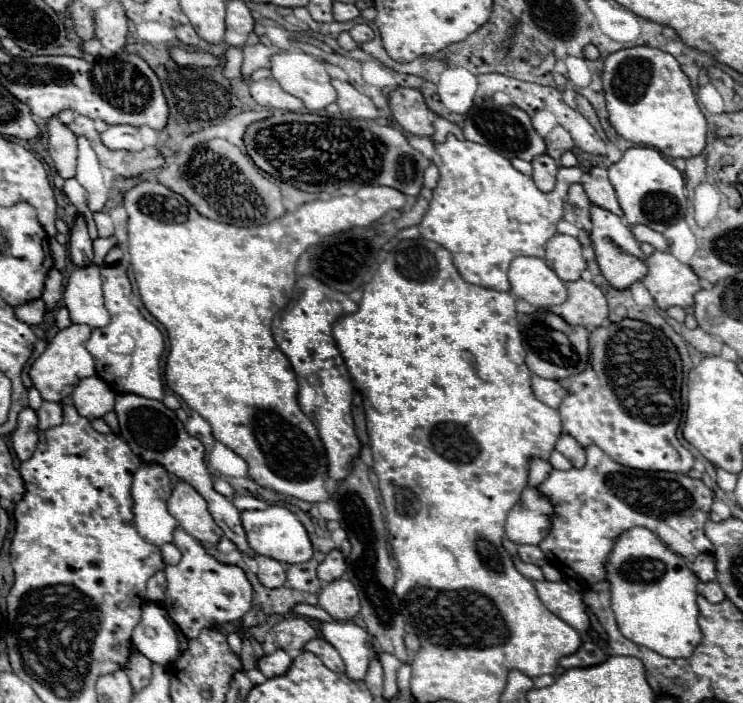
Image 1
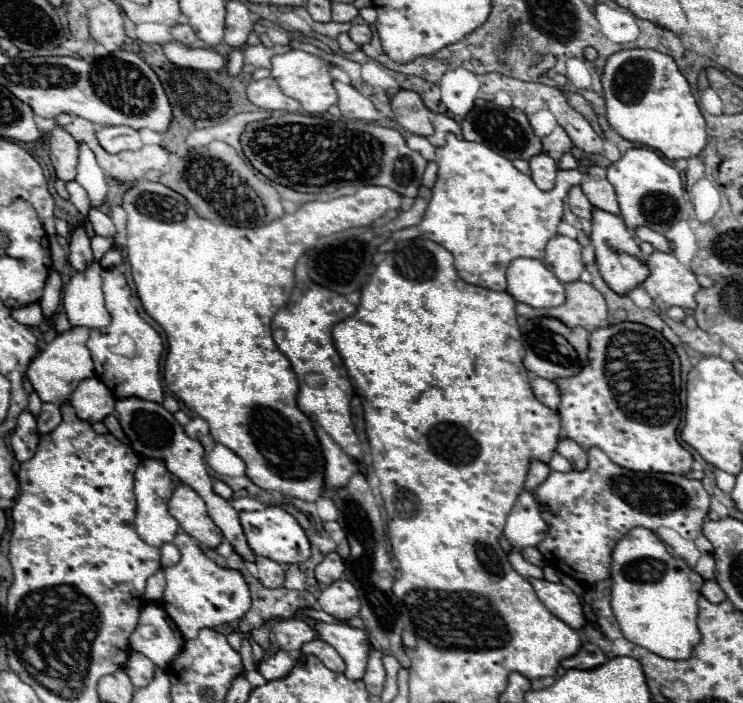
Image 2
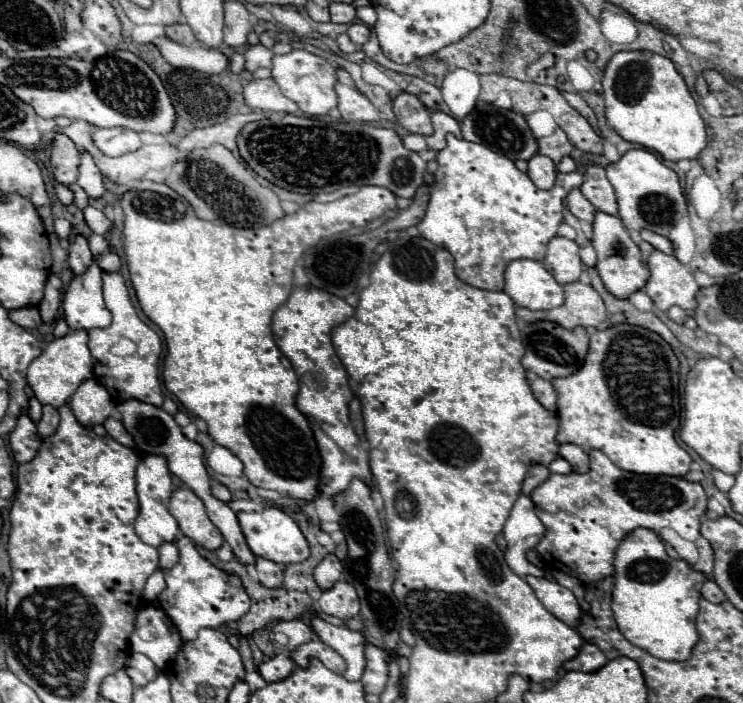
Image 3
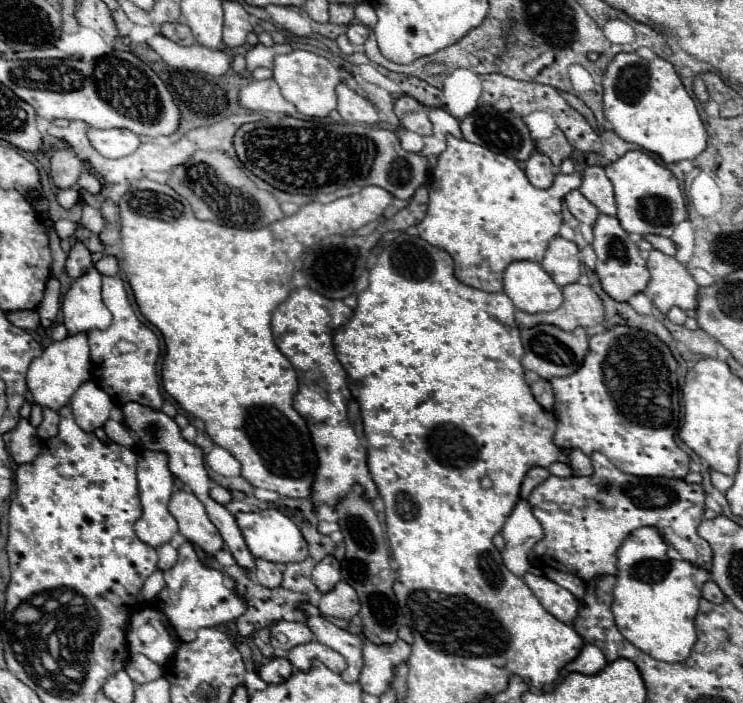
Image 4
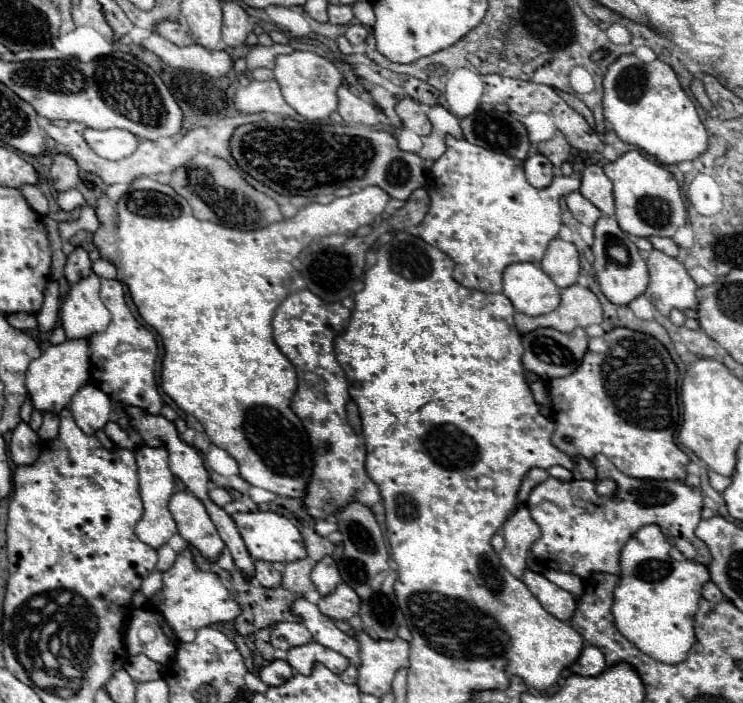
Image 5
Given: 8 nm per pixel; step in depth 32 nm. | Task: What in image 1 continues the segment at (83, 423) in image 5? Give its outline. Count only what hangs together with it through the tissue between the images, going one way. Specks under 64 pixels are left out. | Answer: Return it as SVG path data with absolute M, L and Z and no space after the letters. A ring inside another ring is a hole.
M98 376L80 380L80 384L72 392L76 410L88 420L102 418L106 412L114 410L114 398L116 394L112 392L112 388L108 388L108 384L104 384L104 380L100 380Z

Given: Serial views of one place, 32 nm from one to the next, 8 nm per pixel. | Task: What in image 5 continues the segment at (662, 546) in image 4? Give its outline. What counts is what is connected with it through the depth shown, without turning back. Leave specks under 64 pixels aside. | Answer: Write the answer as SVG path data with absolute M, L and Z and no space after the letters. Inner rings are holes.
M660 526L640 528L620 554L620 584L614 590L614 624L622 636L636 644L644 654L664 664L686 660L694 638L694 614L698 610L702 584L710 580L708 568L694 560L678 562L670 556L670 542Z

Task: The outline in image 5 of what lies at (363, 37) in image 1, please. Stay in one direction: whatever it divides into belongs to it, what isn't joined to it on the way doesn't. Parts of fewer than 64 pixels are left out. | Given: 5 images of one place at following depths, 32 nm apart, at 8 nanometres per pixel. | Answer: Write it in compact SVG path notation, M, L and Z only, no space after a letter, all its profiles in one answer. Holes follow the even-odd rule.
M350 24L344 36L348 38L348 42L350 42L352 46L356 46L356 44L364 42L364 38L368 36L368 28L366 28L366 26L362 26L362 24Z

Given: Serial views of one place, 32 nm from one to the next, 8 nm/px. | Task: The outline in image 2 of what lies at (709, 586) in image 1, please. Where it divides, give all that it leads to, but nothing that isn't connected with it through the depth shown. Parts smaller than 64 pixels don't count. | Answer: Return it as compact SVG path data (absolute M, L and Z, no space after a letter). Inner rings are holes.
M706 580L700 592L702 592L702 596L704 596L706 600L710 600L710 602L714 602L714 604L718 604L718 602L722 602L722 600L726 598L716 580Z

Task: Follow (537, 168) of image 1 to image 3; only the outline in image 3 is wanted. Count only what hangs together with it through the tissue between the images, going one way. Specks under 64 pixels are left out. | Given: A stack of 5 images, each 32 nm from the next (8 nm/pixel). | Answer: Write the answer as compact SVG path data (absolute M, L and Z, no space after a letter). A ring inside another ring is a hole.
M536 154L536 156L532 156L532 160L528 160L528 176L538 188L548 190L554 186L556 166L548 156Z

